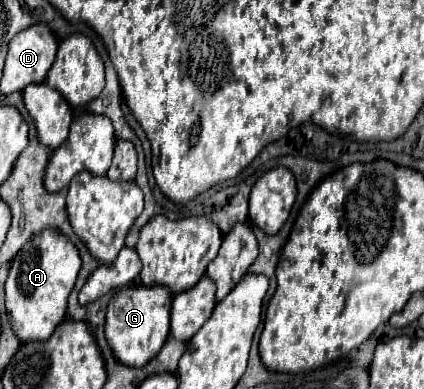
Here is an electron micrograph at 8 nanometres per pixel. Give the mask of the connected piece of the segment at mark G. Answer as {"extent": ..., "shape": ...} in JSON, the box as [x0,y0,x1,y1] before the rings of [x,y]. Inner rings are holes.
{"extent":[106,285,172,367],"shape":[[[130,285],[116,293],[106,313],[106,339],[120,363],[128,367],[142,367],[156,357],[170,335],[170,305],[172,293],[166,287]]]}

